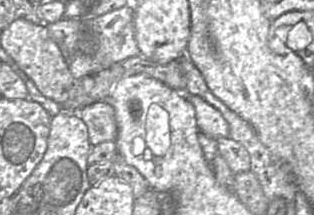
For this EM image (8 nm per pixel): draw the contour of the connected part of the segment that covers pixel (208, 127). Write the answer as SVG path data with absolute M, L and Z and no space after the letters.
M184 95L194 106L200 133L216 140L230 137L229 124L216 108L197 95Z

